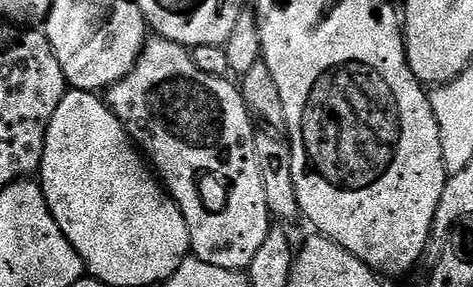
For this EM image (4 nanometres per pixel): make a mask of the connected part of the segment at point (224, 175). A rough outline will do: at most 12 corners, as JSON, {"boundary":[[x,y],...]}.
{"boundary":[[149,37],[107,102],[187,221],[248,269],[271,216],[232,78]]}

